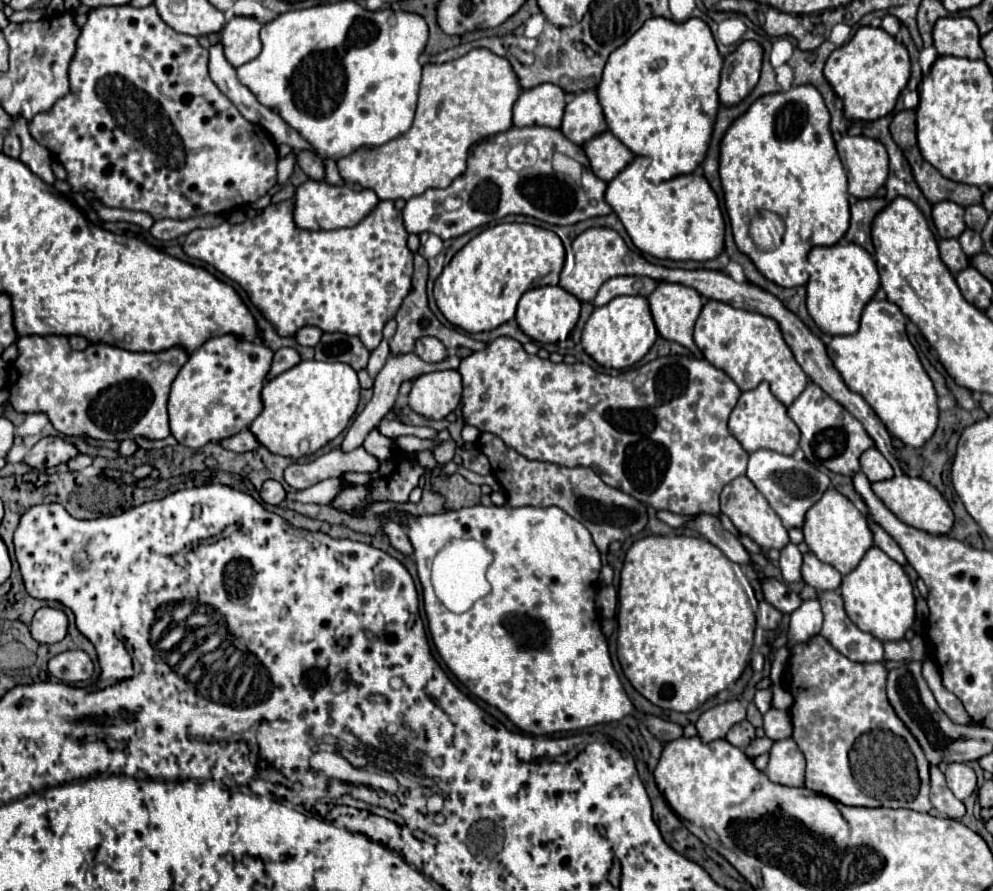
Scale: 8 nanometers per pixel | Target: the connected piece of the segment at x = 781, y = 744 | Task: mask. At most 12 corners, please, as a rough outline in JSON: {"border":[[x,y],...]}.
{"border":[[791,738],[769,750],[767,776],[803,786],[805,758]]}

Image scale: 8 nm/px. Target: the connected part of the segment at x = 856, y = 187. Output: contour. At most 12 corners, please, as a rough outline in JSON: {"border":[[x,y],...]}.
{"border":[[843,136],[849,194],[875,196],[889,172],[885,146]]}

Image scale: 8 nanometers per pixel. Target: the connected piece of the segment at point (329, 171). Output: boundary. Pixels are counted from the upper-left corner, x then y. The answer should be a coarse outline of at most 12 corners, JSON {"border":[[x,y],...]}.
{"border":[[323,160],[325,180],[331,186],[341,186],[337,164],[333,160]]}

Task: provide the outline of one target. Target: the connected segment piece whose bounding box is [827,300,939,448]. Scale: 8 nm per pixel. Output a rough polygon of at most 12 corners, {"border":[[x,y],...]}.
{"border":[[889,300],[827,354],[891,436],[919,448],[937,394]]}

